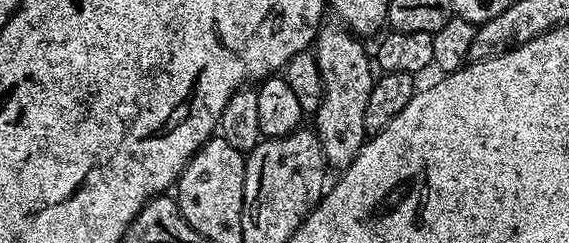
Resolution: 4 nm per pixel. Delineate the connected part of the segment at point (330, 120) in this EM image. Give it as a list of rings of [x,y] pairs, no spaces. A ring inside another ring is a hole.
[[[331,23],[321,27],[314,41],[320,81],[324,83],[324,97],[314,113],[314,131],[324,151],[327,167],[343,170],[356,157],[369,135],[366,130],[366,101],[374,83],[374,64],[369,49],[367,52],[353,33],[339,23]]]

